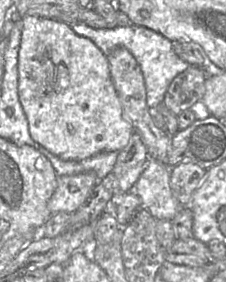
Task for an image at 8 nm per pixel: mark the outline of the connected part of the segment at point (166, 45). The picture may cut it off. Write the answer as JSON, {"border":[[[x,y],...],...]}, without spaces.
{"border":[[[85,24],[70,26],[78,36],[91,40],[106,56],[117,47],[125,47],[130,51],[141,68],[150,109],[162,104],[173,79],[191,66],[175,53],[171,40],[144,26],[132,24],[105,29],[96,29]]]}

